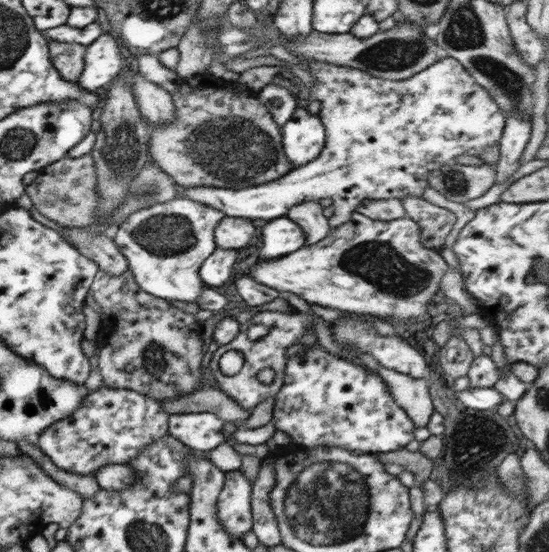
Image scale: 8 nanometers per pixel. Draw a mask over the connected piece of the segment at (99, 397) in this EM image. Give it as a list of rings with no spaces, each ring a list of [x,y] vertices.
[[[103,385],[94,391],[88,392],[84,404],[78,406],[78,409],[76,409],[74,413],[71,413],[68,417],[62,418],[60,421],[55,421],[52,425],[48,426],[44,430],[44,433],[40,434],[38,447],[46,454],[52,463],[54,463],[54,466],[59,469],[71,473],[82,474],[83,476],[94,476],[102,466],[110,465],[110,463],[128,464],[129,462],[132,462],[134,458],[138,457],[139,453],[143,452],[143,449],[146,449],[147,445],[164,437],[167,433],[169,433],[169,413],[166,413],[162,409],[161,403],[158,400],[142,393],[132,391],[131,389],[114,389]]]

